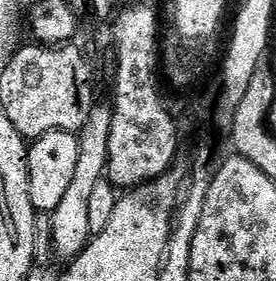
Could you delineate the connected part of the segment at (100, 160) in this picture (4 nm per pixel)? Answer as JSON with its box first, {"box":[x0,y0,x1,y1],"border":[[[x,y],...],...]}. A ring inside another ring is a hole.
{"box":[50,107,112,262],"border":[[[92,107],[83,131],[78,133],[79,153],[77,154],[77,170],[73,174],[73,182],[69,182],[69,190],[57,210],[50,213],[51,244],[63,262],[70,262],[87,249],[93,233],[89,230],[89,198],[93,195],[97,182],[105,178],[107,159],[109,158],[109,130],[111,129],[112,109]]]}

